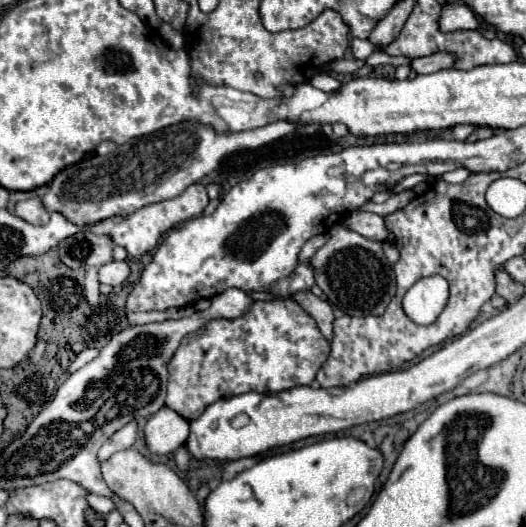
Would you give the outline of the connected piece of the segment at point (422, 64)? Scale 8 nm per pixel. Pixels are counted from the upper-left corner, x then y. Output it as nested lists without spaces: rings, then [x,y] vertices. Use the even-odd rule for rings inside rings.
[[[433,53],[433,55],[427,55],[427,57],[413,59],[411,67],[413,67],[413,71],[417,71],[421,75],[421,73],[435,73],[435,71],[441,71],[441,69],[451,69],[453,63],[455,63],[455,55]]]

